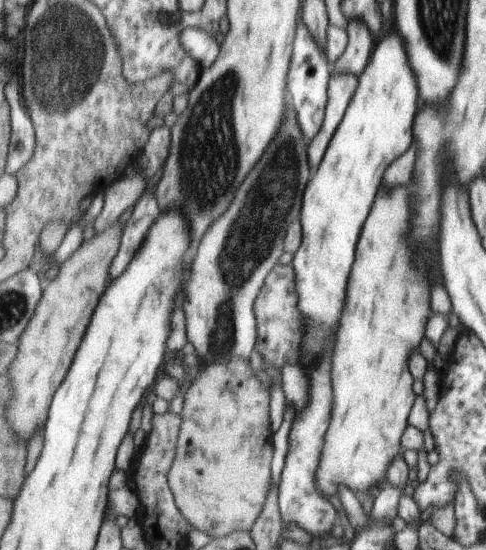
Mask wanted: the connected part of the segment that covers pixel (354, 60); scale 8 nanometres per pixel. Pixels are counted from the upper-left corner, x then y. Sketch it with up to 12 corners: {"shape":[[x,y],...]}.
{"shape":[[351,20],[348,48],[333,74],[361,75],[377,40],[363,20]]}

